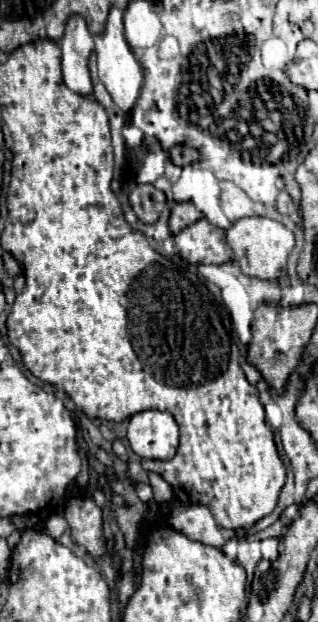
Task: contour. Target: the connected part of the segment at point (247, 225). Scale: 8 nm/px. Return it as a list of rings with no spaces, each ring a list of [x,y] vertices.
[[[247,216],[243,220],[233,222],[233,226],[227,230],[227,244],[231,246],[235,258],[239,260],[241,270],[247,276],[257,276],[257,278],[283,278],[285,276],[285,266],[287,266],[287,256],[295,246],[295,236],[285,224],[263,218],[263,216]]]

